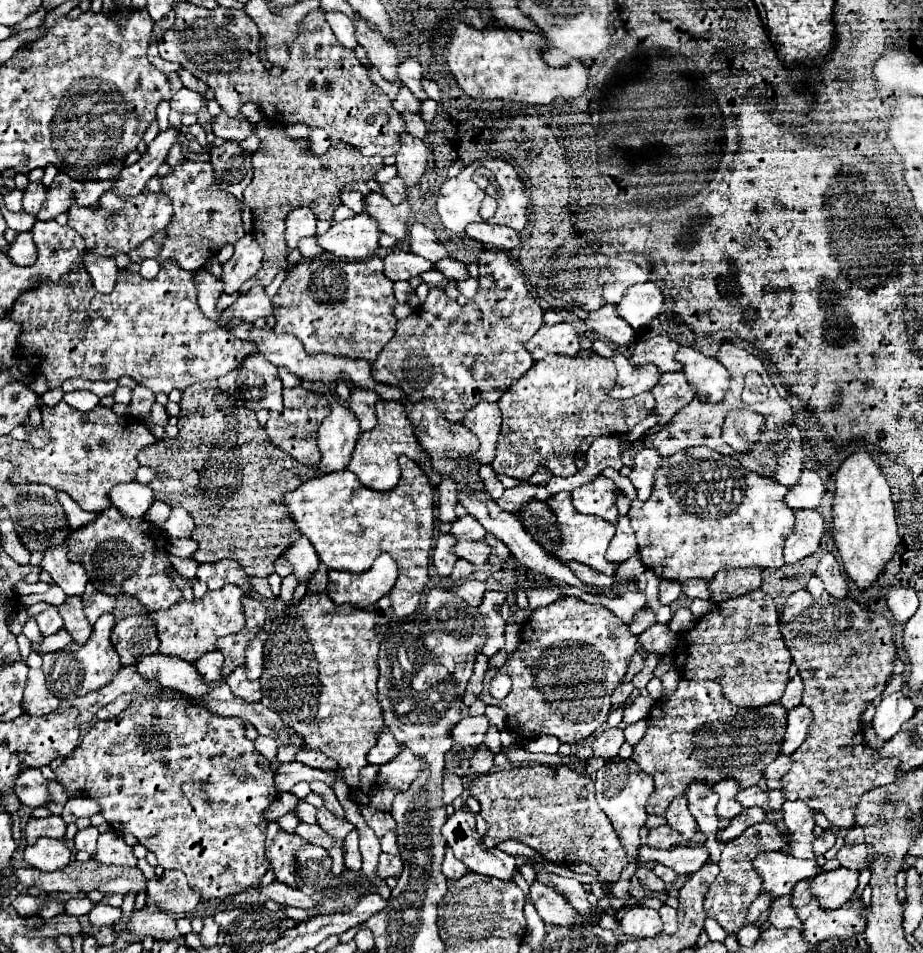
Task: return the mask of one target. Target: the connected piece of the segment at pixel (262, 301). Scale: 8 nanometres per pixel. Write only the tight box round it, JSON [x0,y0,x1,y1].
[219,286,273,328]

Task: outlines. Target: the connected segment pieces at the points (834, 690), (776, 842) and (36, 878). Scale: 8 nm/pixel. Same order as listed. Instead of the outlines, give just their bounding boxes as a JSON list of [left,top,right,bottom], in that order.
[[779,590,899,828],[705,822,787,934],[17,858,147,894]]

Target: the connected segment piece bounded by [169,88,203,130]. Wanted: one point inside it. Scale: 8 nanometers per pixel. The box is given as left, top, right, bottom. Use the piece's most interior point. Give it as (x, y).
(185, 101)

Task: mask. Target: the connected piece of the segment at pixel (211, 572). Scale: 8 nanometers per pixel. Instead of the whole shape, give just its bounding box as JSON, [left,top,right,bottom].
[197,560,249,590]

